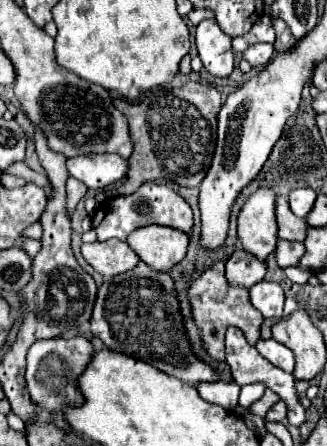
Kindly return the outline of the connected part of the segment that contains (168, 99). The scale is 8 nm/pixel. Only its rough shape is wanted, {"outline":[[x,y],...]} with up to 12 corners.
{"outline":[[188,81],[116,97],[146,181],[202,183],[216,149],[216,87]]}

